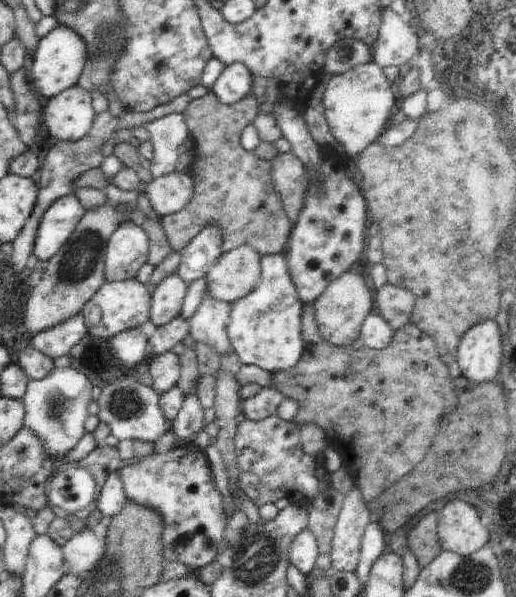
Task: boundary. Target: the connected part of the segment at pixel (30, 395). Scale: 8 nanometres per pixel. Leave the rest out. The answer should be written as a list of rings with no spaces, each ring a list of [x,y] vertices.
[[[54,366],[41,380],[27,383],[21,398],[25,409],[24,426],[40,438],[44,452],[51,459],[55,458],[56,461],[65,458],[87,433],[87,406],[92,400],[92,388],[89,378],[72,366],[64,369]]]

